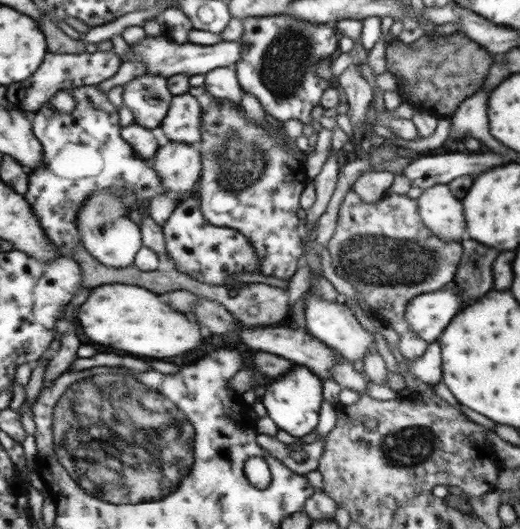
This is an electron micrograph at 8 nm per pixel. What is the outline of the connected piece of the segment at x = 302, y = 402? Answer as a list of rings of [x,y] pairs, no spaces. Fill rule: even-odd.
[[[293,363],[287,373],[272,379],[262,396],[262,404],[267,408],[267,415],[280,430],[296,438],[308,436],[318,424],[318,412],[322,404],[322,382],[317,374],[312,374],[307,366]]]

